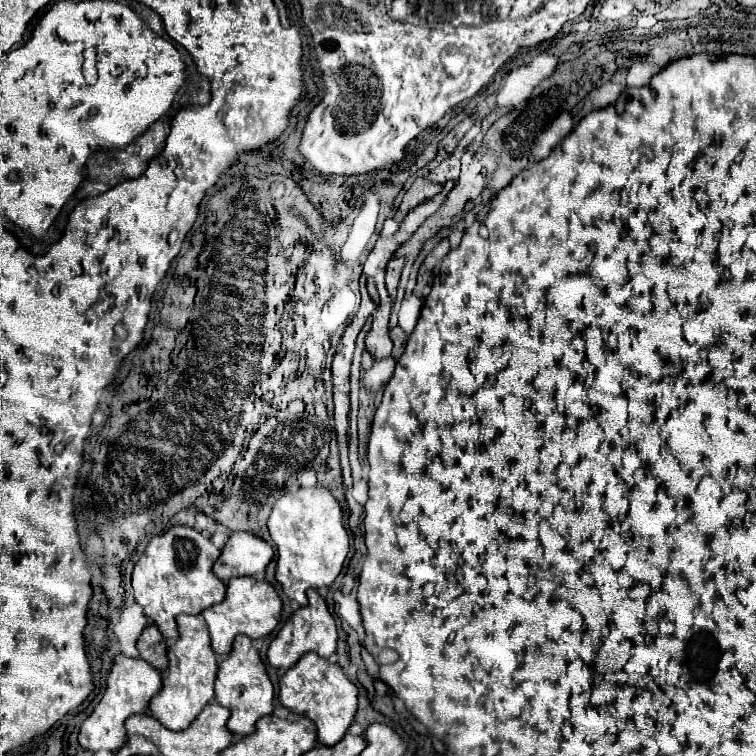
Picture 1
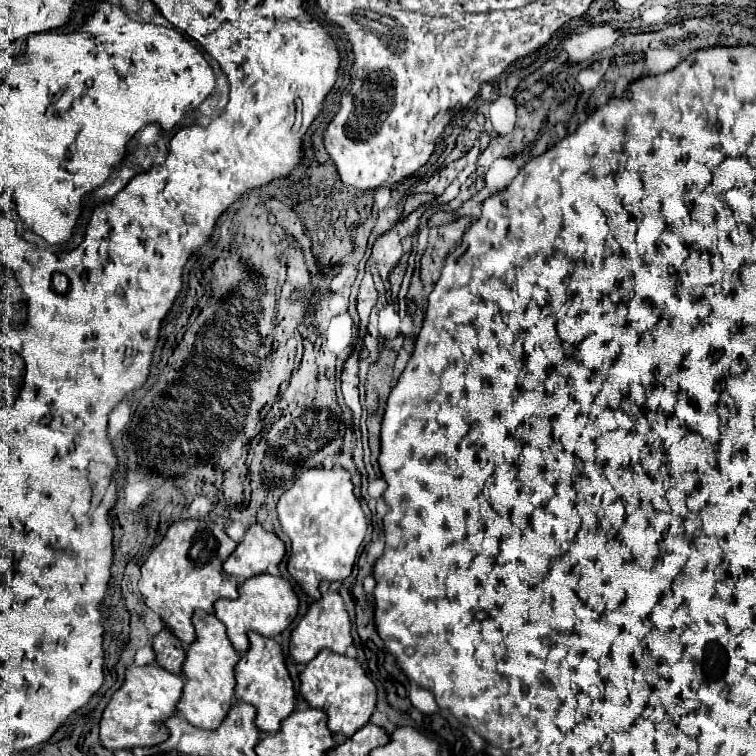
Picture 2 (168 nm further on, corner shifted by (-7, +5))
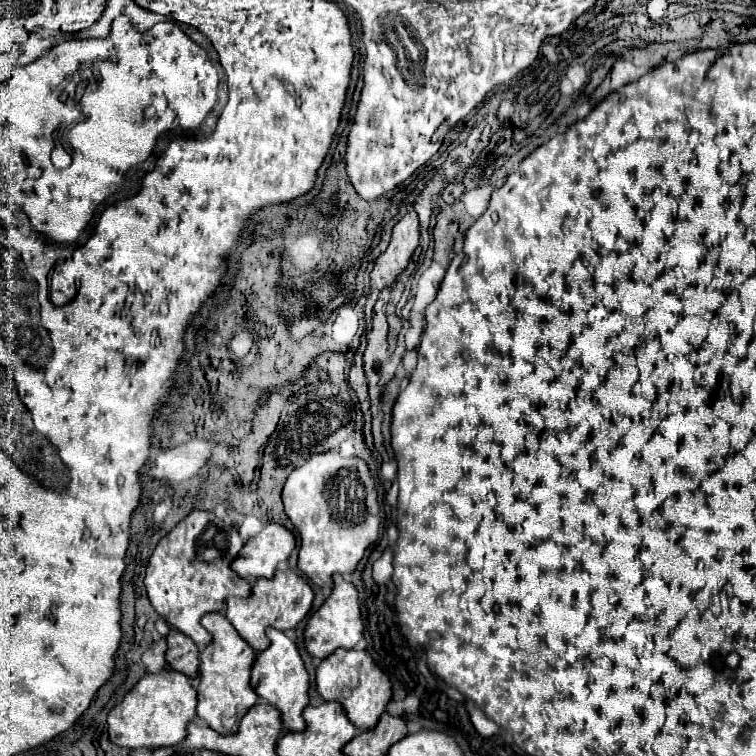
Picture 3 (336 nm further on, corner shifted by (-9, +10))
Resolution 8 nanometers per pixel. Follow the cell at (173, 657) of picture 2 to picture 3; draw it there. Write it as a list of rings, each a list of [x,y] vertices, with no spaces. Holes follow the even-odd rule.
[[[171,630],[167,634],[167,664],[169,668],[189,676],[189,678],[195,678],[197,676],[197,670],[199,670],[199,650],[195,646],[195,642],[177,632],[177,630]]]

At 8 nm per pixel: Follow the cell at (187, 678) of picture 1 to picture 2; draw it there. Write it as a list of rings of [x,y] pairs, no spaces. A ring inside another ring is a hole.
[[[195,611],[193,625],[197,633],[197,641],[189,647],[187,659],[183,663],[185,687],[183,695],[177,703],[179,715],[183,715],[191,725],[213,731],[223,723],[227,711],[233,707],[235,697],[235,665],[239,661],[239,653],[233,649],[229,637],[225,635],[225,625],[213,615],[205,611]]]

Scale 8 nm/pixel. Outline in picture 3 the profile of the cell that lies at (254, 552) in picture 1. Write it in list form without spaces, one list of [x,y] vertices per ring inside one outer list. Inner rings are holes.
[[[271,522],[257,536],[249,538],[231,568],[247,580],[271,578],[279,562],[285,562],[295,548],[295,536],[283,524]]]

